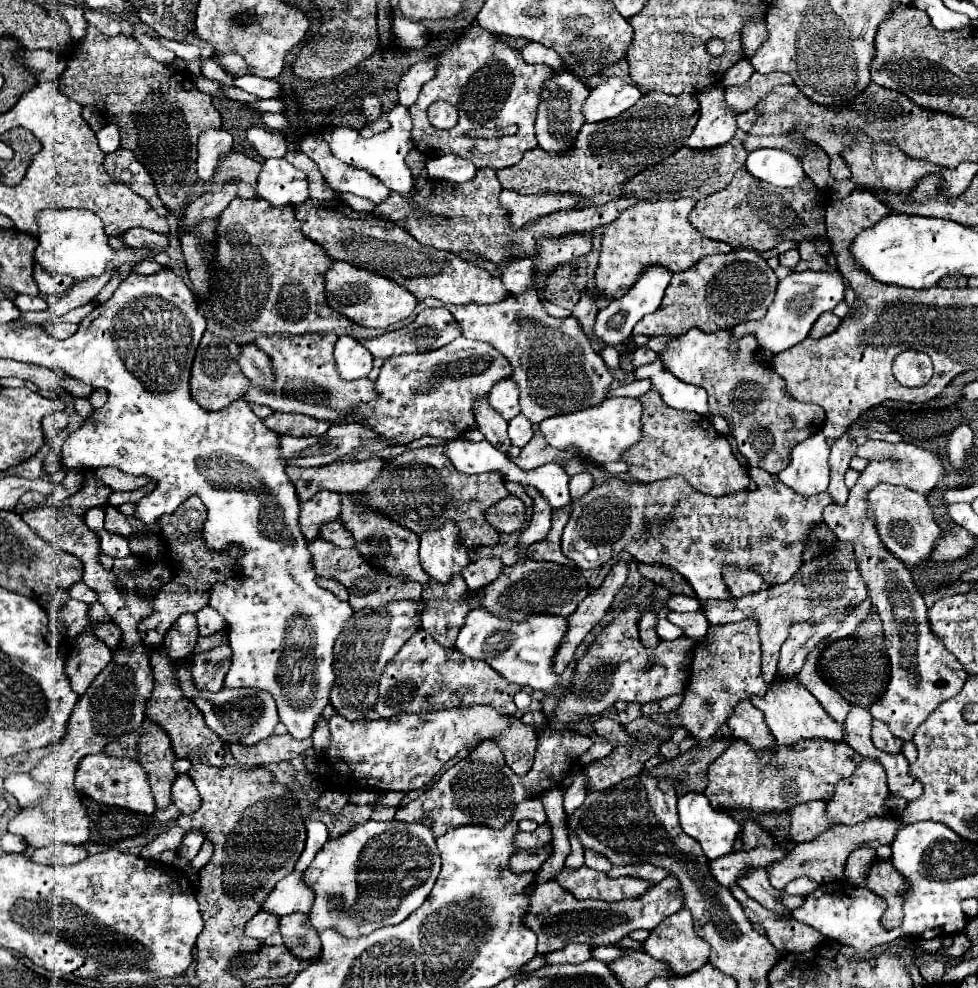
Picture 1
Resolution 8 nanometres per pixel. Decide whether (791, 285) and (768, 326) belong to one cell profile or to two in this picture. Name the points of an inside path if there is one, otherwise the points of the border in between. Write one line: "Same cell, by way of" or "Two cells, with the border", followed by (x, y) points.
Same cell, by way of (779, 311)

